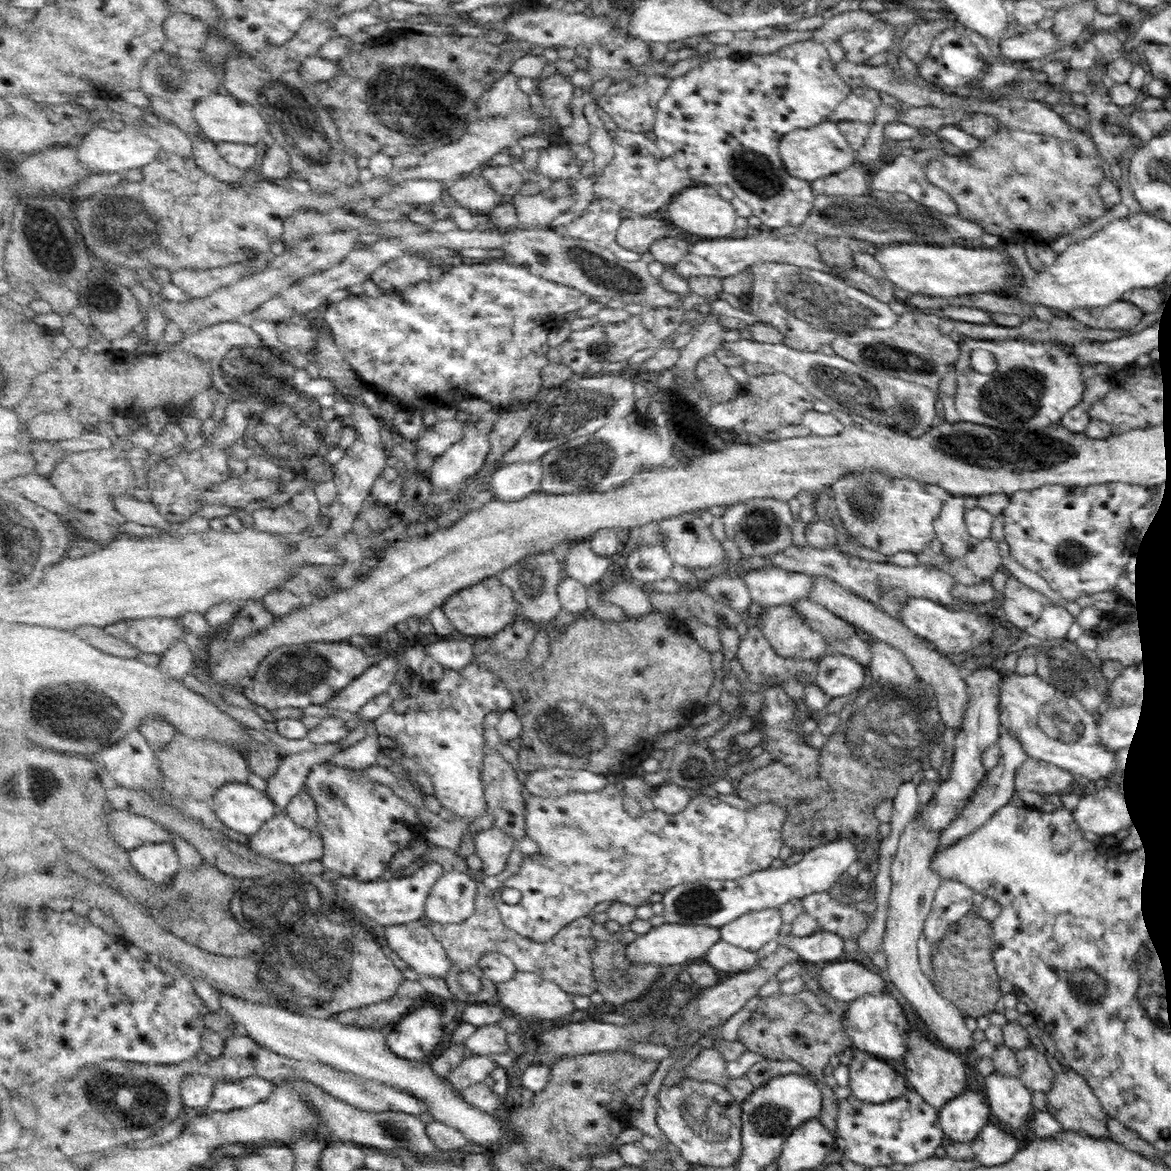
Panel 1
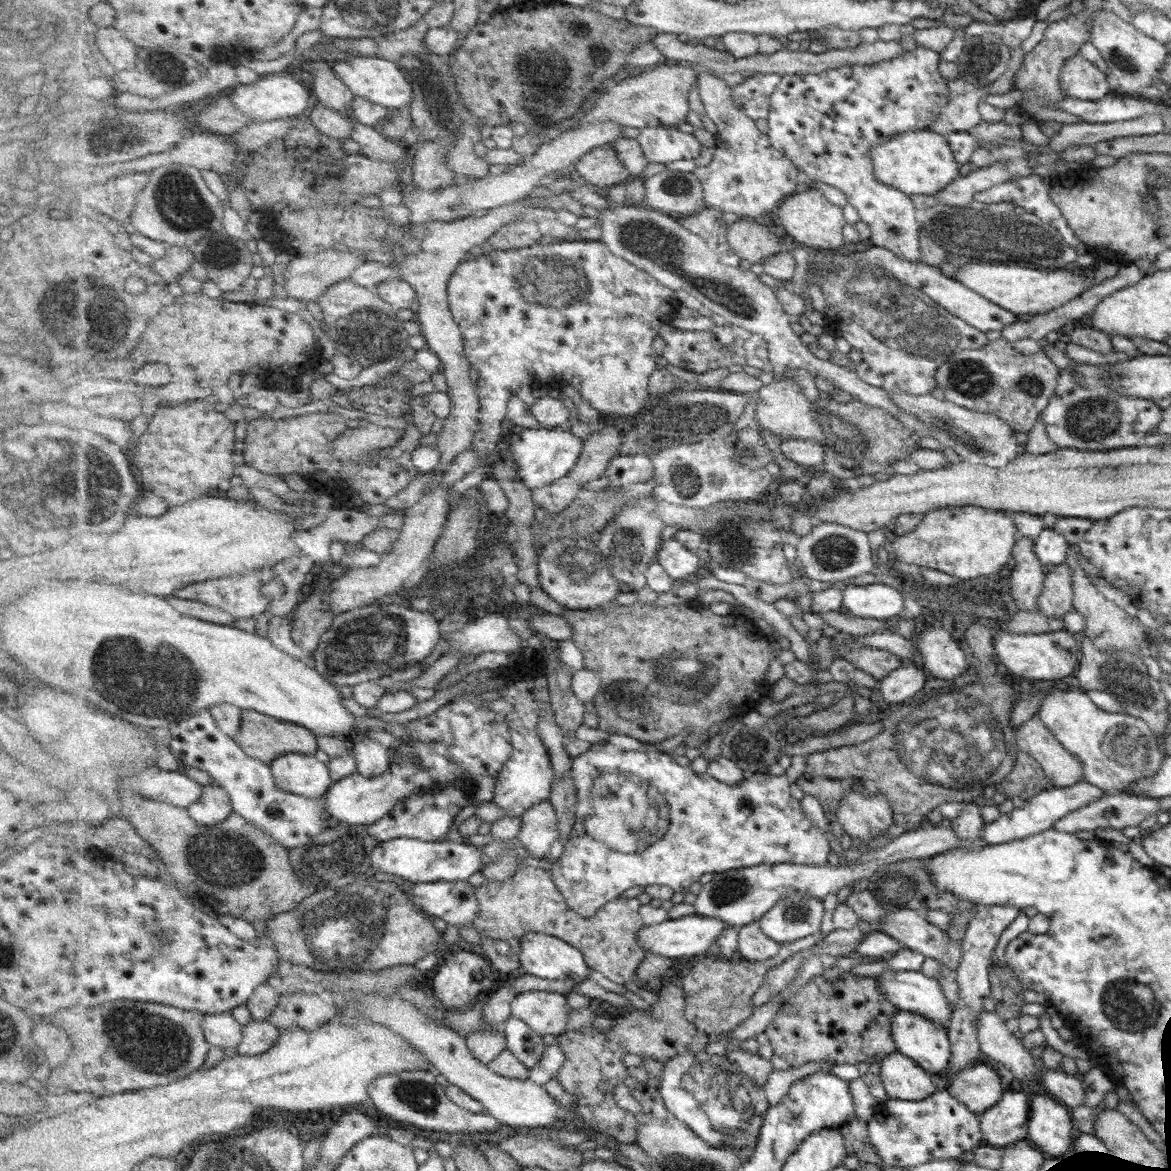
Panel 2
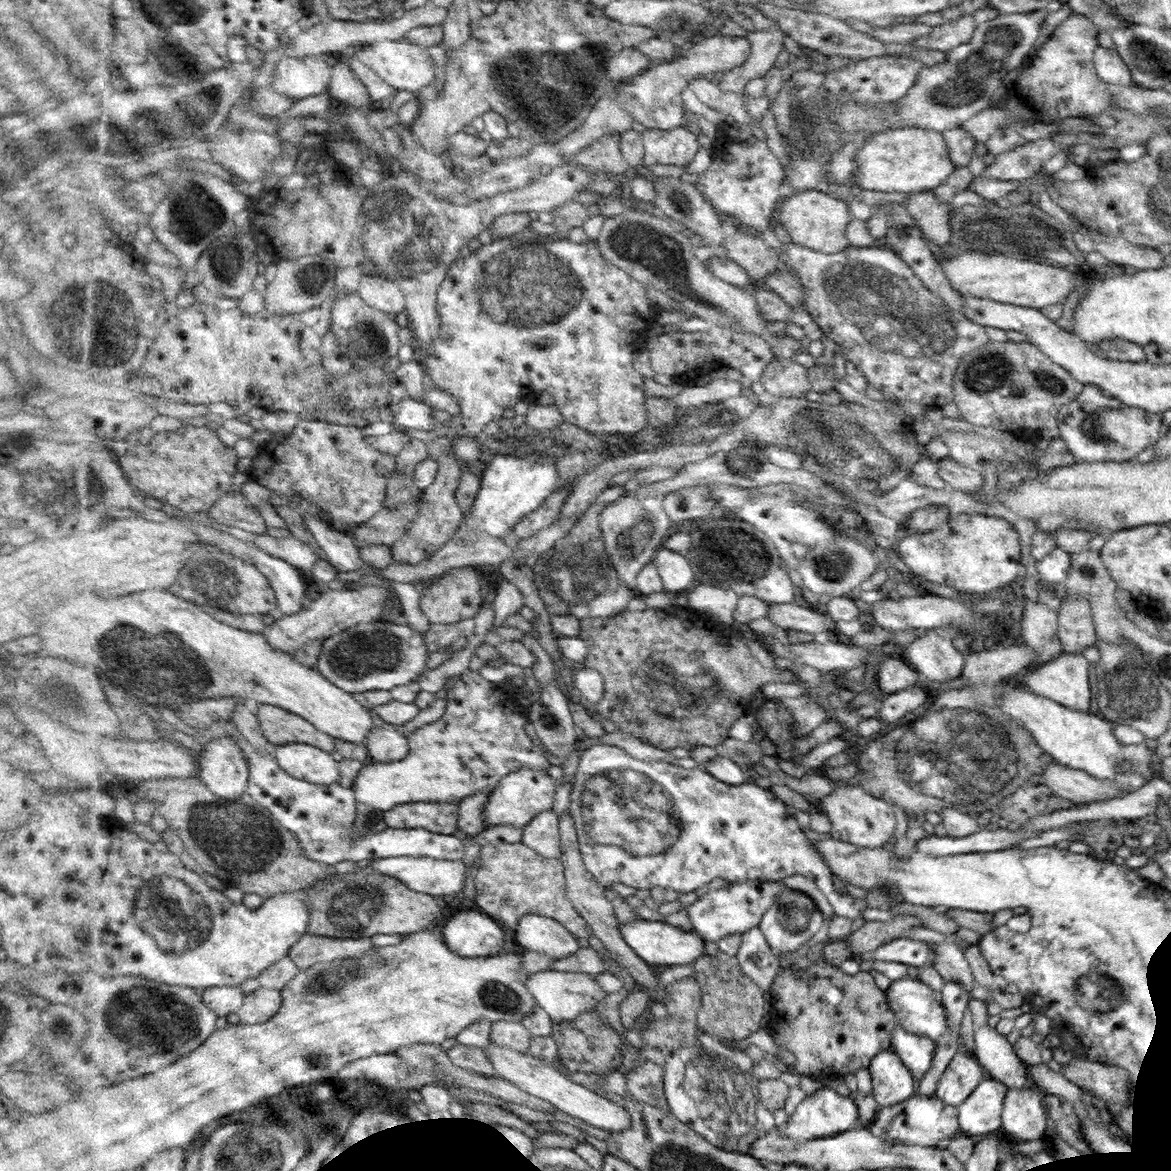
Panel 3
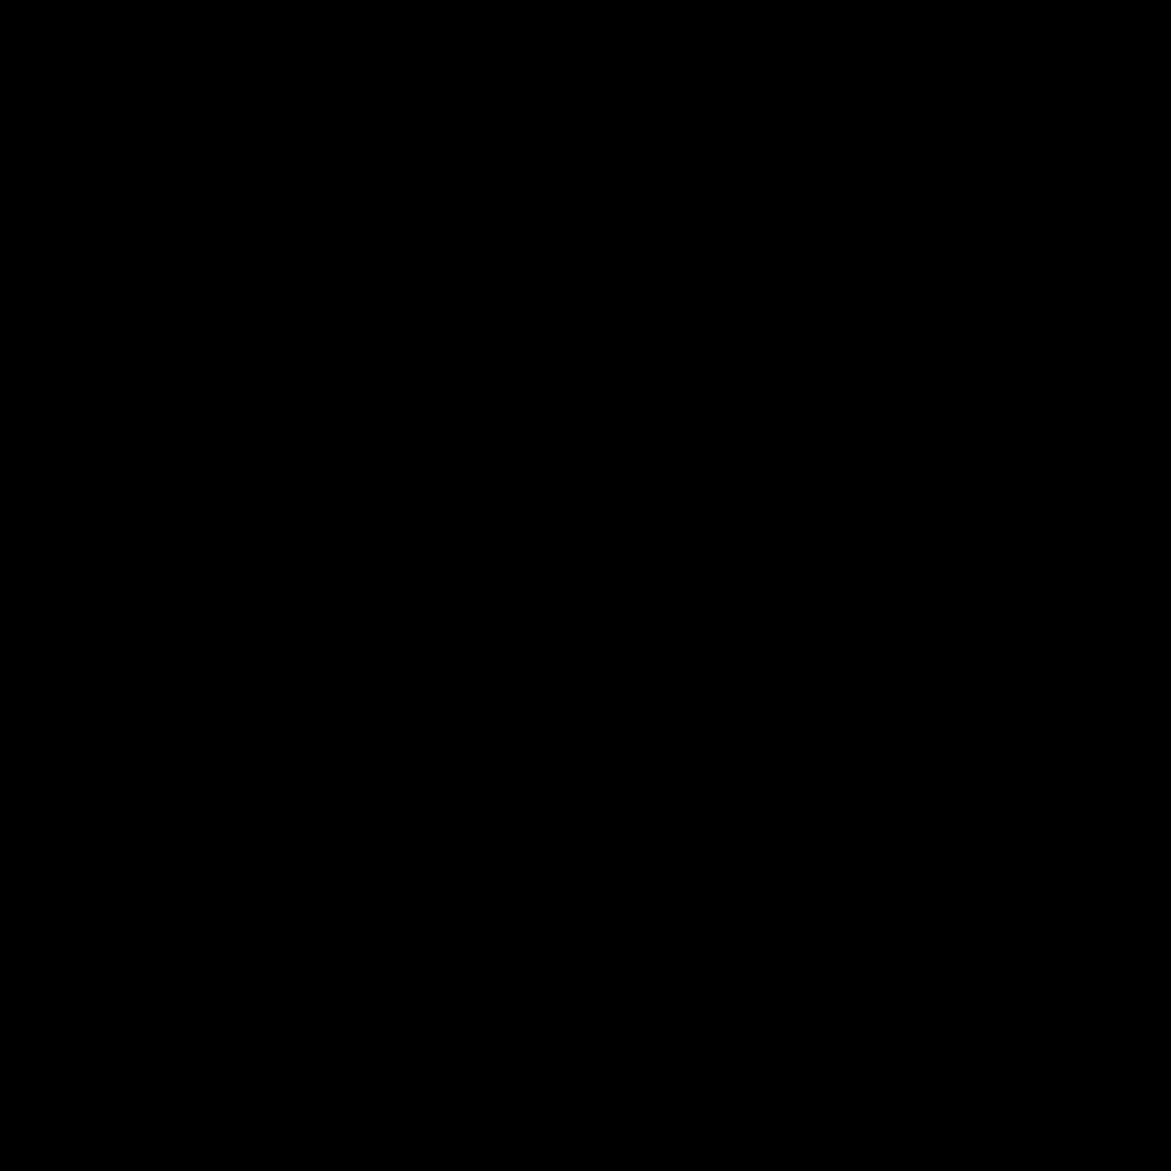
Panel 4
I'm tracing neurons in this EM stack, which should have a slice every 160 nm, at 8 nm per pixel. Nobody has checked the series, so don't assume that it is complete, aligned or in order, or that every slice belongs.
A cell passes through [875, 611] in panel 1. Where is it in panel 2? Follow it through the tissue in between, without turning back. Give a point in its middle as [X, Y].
[1034, 738]

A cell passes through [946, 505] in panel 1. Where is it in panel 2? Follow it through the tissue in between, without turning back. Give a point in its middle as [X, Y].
[1028, 578]

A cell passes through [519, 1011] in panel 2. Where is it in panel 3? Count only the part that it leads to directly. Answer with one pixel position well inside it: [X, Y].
[564, 996]

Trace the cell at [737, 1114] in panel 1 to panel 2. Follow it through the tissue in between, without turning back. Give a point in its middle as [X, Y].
[716, 1098]

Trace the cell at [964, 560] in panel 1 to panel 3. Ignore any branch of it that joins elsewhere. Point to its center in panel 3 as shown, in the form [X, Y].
[1076, 620]

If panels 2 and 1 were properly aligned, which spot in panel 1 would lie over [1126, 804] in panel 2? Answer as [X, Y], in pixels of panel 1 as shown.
[1059, 771]

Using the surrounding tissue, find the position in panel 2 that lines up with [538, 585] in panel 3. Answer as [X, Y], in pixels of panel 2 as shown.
[544, 569]

